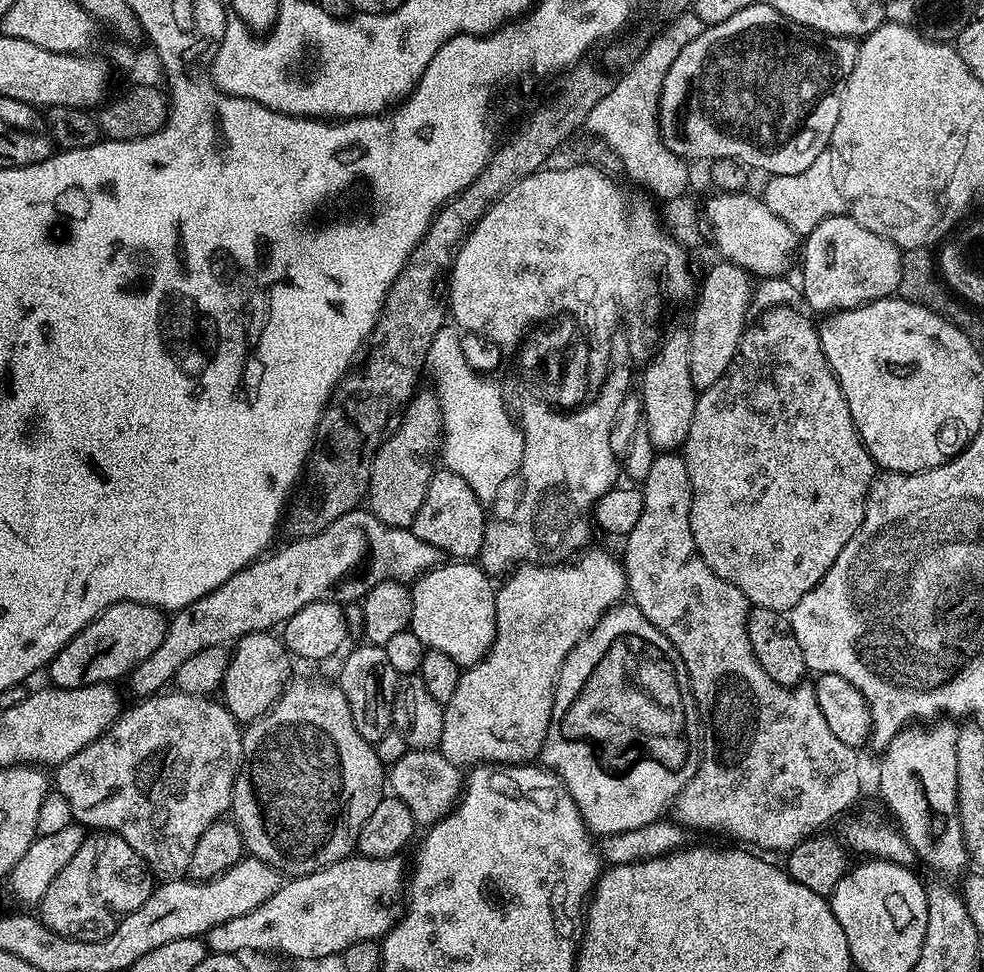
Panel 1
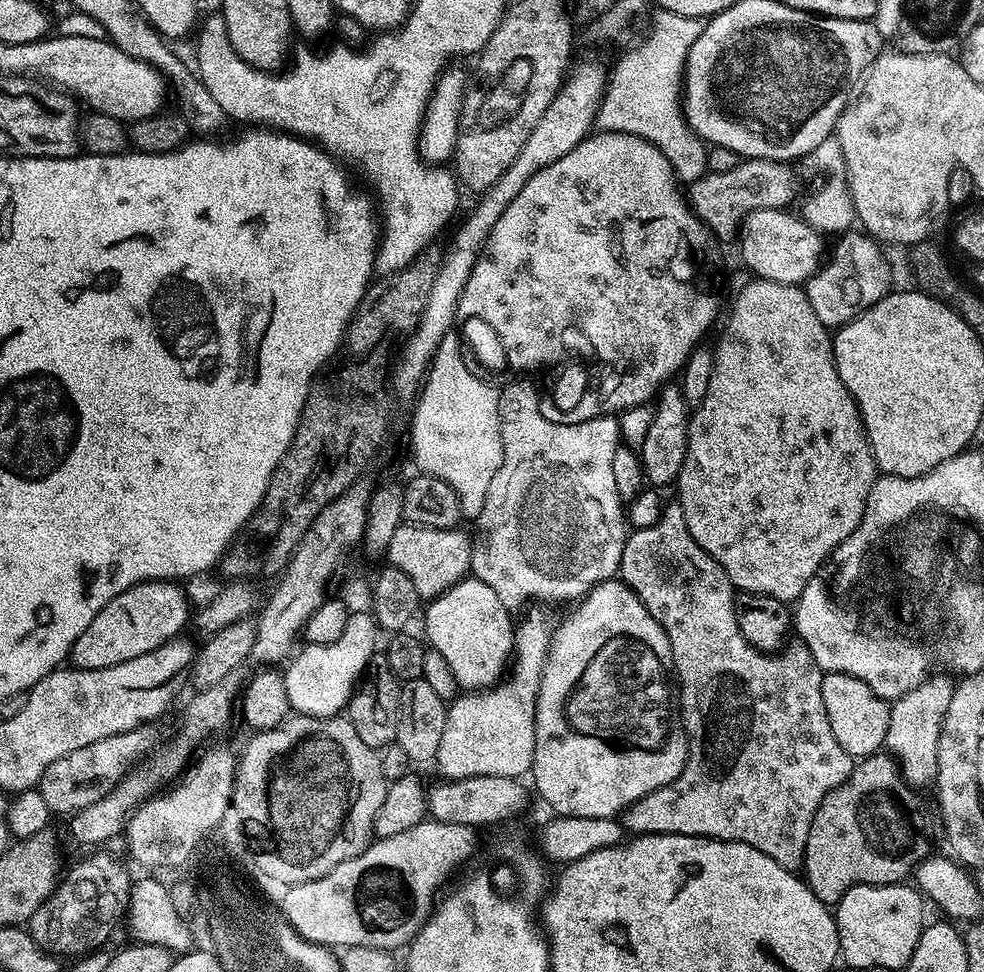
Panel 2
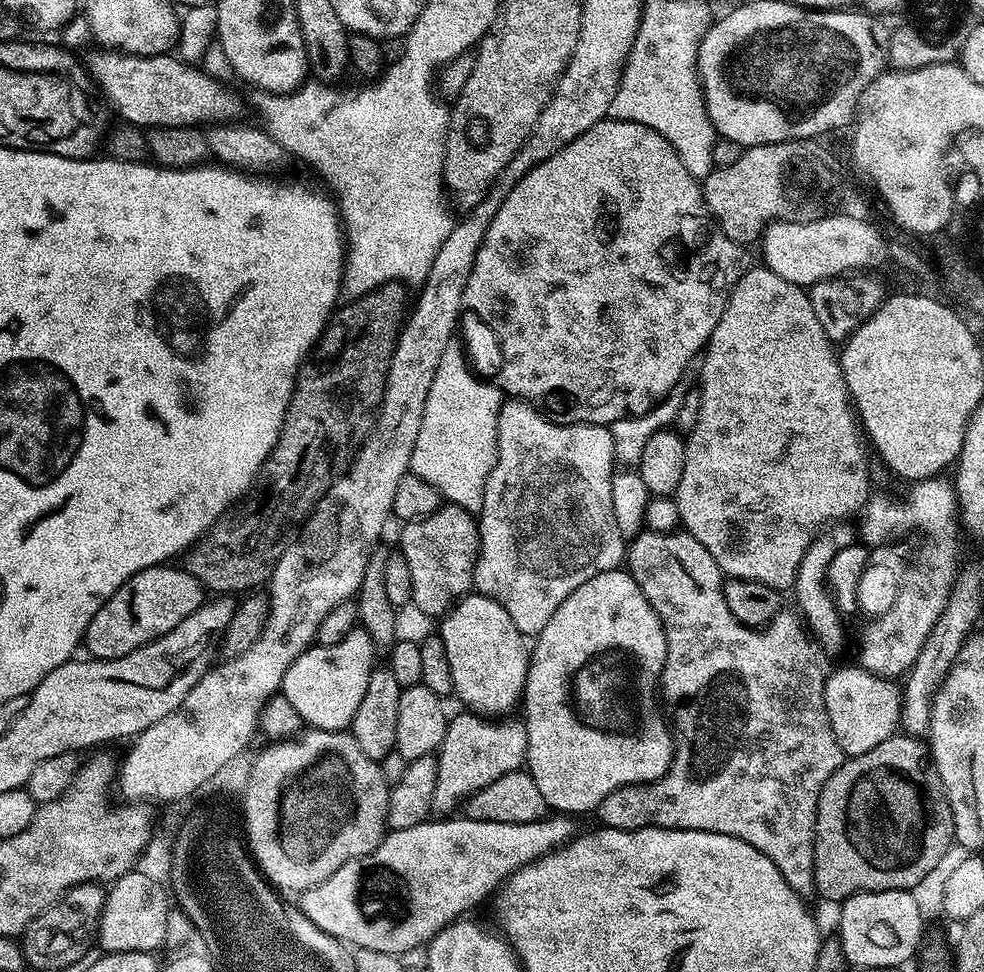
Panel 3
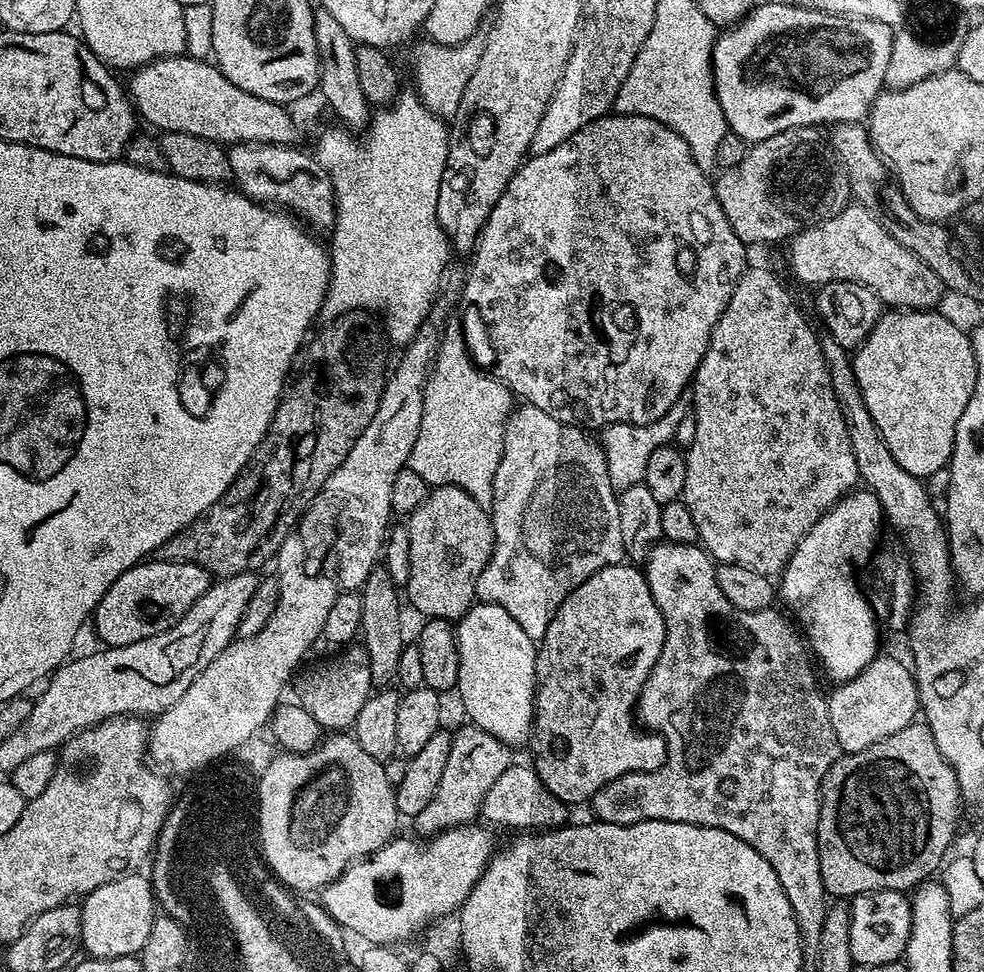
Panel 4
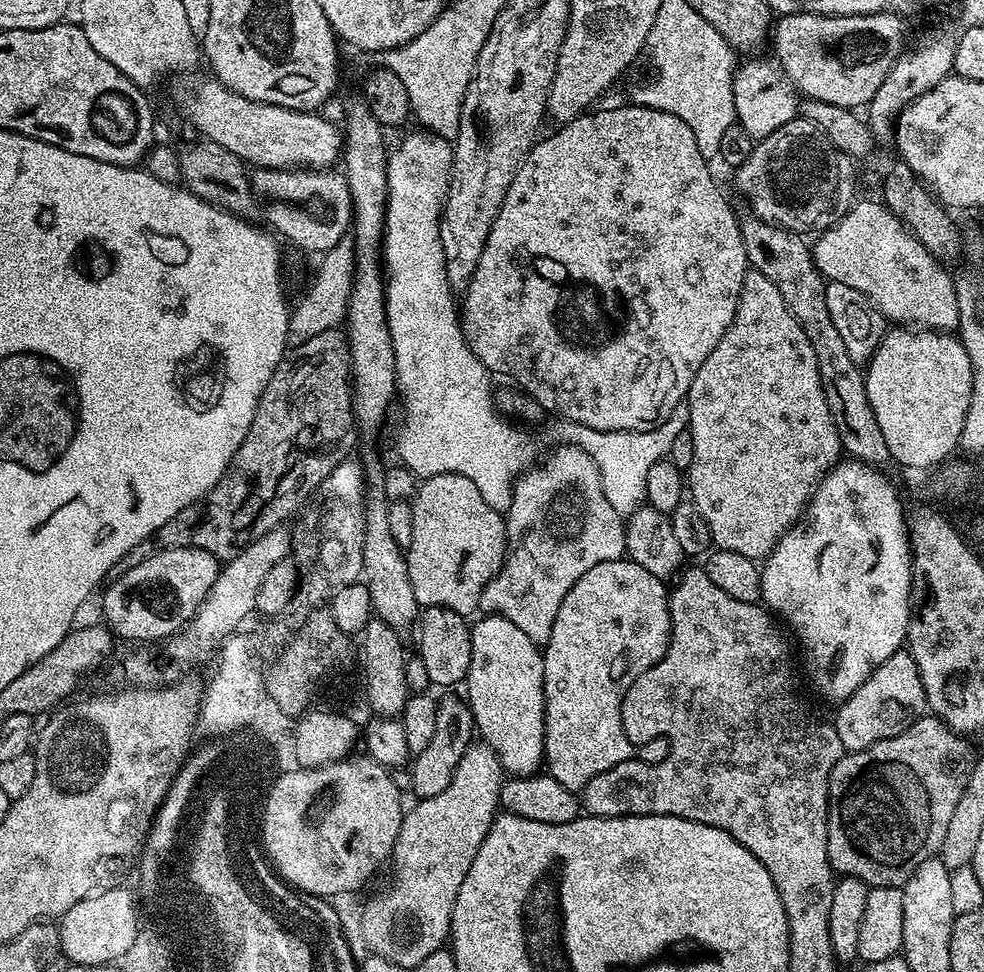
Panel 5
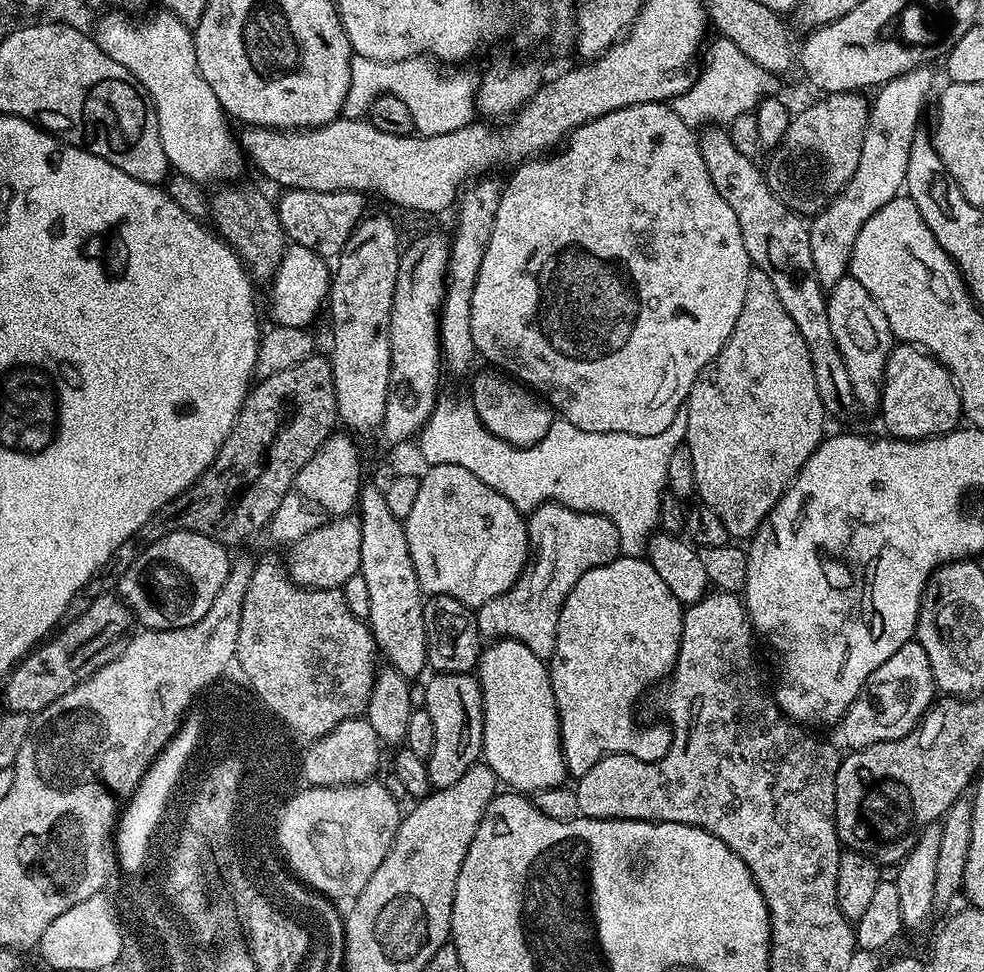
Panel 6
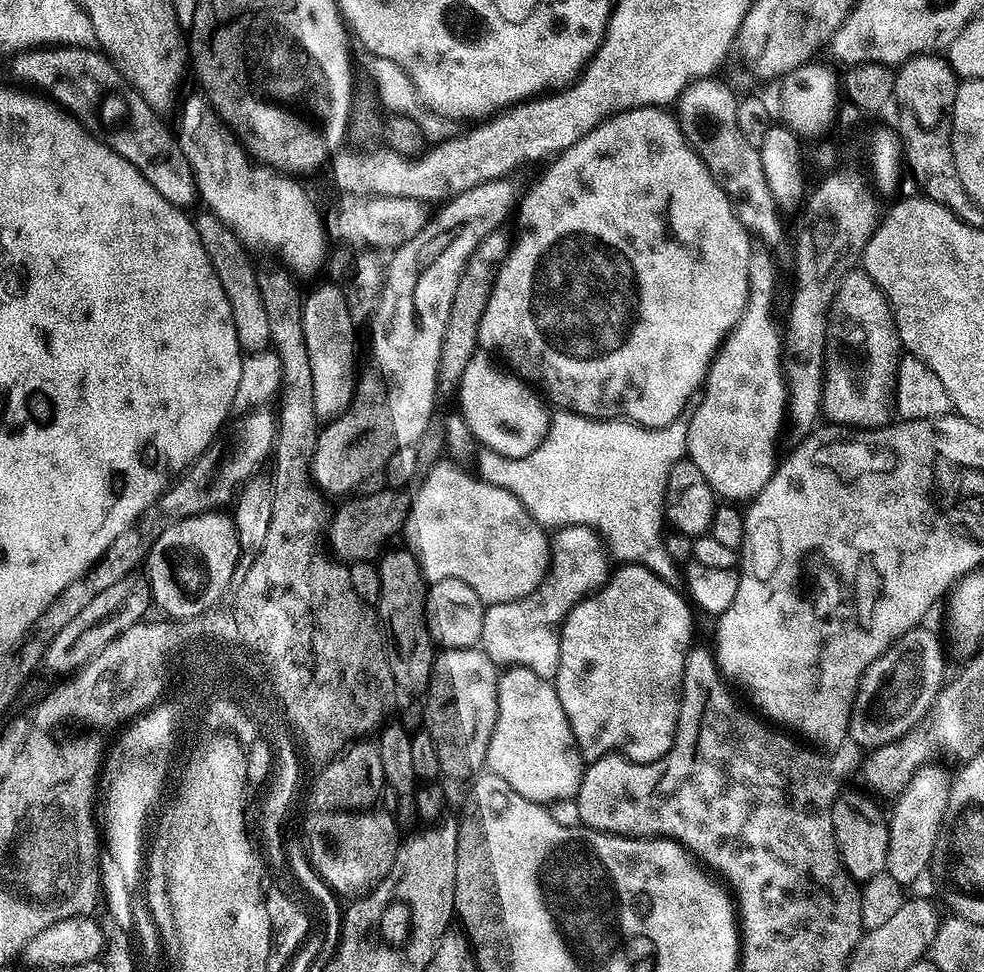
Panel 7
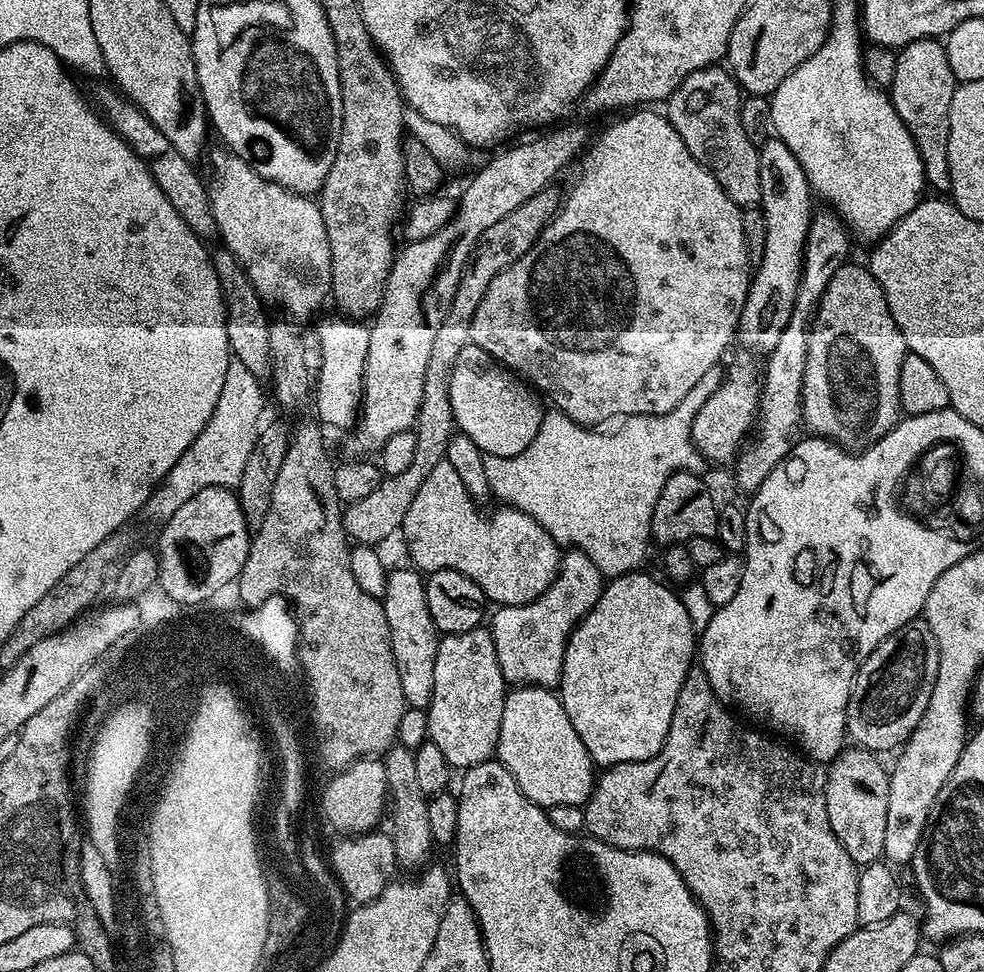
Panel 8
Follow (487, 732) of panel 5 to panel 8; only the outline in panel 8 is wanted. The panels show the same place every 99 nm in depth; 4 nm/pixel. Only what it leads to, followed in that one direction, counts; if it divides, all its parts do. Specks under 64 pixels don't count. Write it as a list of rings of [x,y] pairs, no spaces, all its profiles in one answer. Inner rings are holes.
[[[516,686],[505,695],[502,726],[498,734],[495,755],[504,769],[516,779],[522,794],[526,794],[530,802],[539,804],[545,810],[567,804],[583,806],[592,797],[594,783],[592,755],[586,750],[586,746],[582,746],[582,738],[578,738],[578,730],[574,730],[555,691],[535,686]]]

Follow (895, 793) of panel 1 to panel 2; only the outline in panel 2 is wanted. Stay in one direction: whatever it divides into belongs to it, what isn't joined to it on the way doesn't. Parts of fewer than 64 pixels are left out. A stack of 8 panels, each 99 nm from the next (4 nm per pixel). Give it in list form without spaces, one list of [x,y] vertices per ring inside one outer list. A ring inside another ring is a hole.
[[[929,682],[900,696],[890,707],[890,726],[886,730],[884,748],[894,757],[900,775],[913,789],[931,785],[938,770],[938,744],[944,732],[946,710],[950,710],[953,685]]]

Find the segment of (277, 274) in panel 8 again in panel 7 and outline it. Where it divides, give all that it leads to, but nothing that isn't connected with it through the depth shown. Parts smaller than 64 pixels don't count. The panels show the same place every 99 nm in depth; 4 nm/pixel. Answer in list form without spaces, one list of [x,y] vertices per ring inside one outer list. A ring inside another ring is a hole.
[[[197,94],[185,100],[180,116],[180,132],[178,128],[178,145],[192,172],[199,199],[202,202],[204,199],[203,207],[220,218],[238,237],[244,240],[254,238],[262,244],[277,244],[284,255],[283,263],[293,273],[299,274],[306,268],[323,266],[325,230],[321,213],[316,213],[307,190],[298,181],[291,180],[291,175],[253,159],[248,149],[236,139],[236,133],[221,120],[203,95]]]

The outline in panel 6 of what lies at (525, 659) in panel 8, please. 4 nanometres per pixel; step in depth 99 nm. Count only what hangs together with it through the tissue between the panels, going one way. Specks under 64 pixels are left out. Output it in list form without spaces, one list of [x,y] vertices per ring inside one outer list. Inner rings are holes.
[[[542,504],[527,517],[528,535],[534,541],[534,555],[524,566],[524,573],[506,594],[490,598],[475,609],[481,637],[507,638],[530,646],[534,654],[551,657],[556,645],[558,614],[566,594],[586,570],[608,564],[621,555],[618,530],[610,518],[593,512],[579,512],[561,504]]]

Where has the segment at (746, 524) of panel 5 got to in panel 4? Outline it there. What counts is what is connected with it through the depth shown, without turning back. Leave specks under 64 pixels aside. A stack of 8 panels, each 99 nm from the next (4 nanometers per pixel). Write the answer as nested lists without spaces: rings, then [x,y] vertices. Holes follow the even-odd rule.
[[[745,267],[738,278],[734,294],[730,294],[730,302],[722,318],[718,318],[706,354],[692,378],[690,392],[698,431],[694,433],[694,442],[686,449],[686,486],[682,499],[694,518],[694,526],[698,526],[698,541],[713,561],[746,566],[746,570],[758,570],[758,574],[776,578],[784,571],[798,542],[802,542],[818,518],[837,504],[841,496],[847,496],[857,487],[860,475],[858,462],[854,462],[854,450],[850,450],[850,438],[846,438],[846,422],[842,422],[842,410],[832,389],[818,332],[812,329],[811,322],[804,317],[803,310],[788,293],[787,286],[770,269],[752,267]]]

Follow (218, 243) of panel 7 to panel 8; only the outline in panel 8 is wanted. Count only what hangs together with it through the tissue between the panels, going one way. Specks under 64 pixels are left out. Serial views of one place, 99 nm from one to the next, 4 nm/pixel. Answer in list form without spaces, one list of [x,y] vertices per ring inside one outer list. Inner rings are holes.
[[[219,247],[211,253],[212,265],[218,274],[219,288],[222,290],[224,311],[227,314],[227,340],[231,355],[246,367],[250,373],[265,381],[272,374],[272,355],[270,354],[270,318],[266,316],[263,297],[257,293],[244,268],[234,258],[231,251]]]

